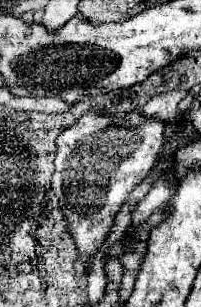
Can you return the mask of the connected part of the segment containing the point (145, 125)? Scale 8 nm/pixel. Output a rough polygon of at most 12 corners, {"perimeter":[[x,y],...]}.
{"perimeter":[[89,109],[51,189],[81,265],[163,149],[167,123]]}

